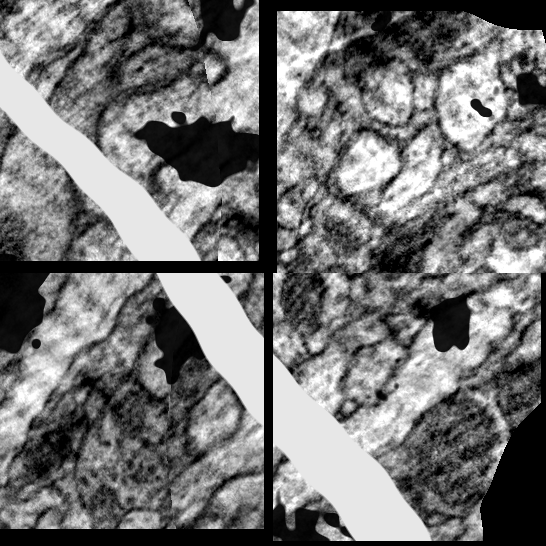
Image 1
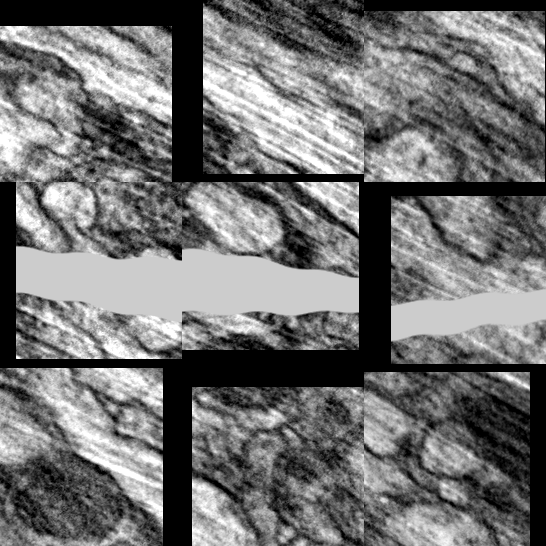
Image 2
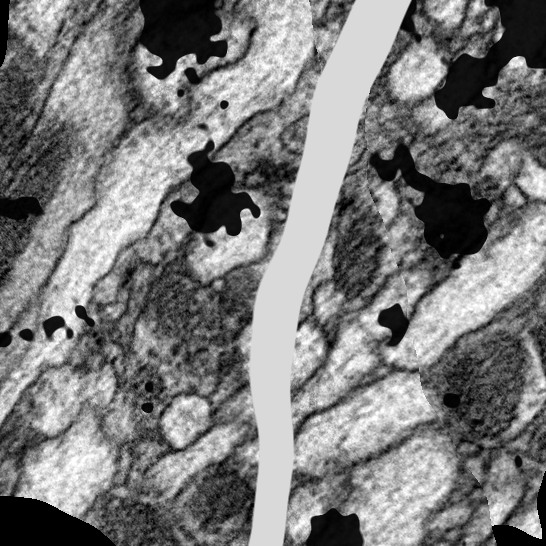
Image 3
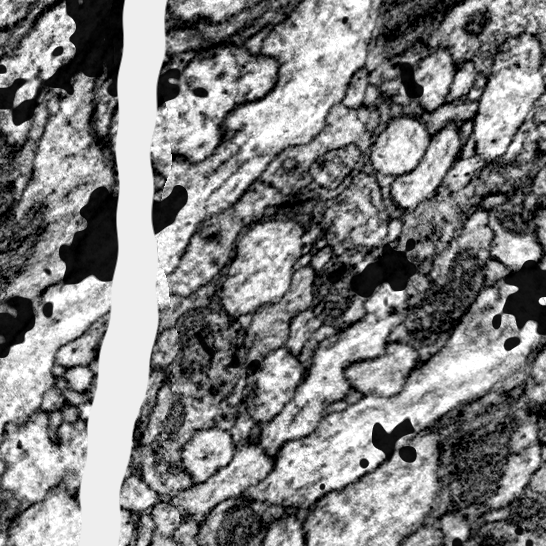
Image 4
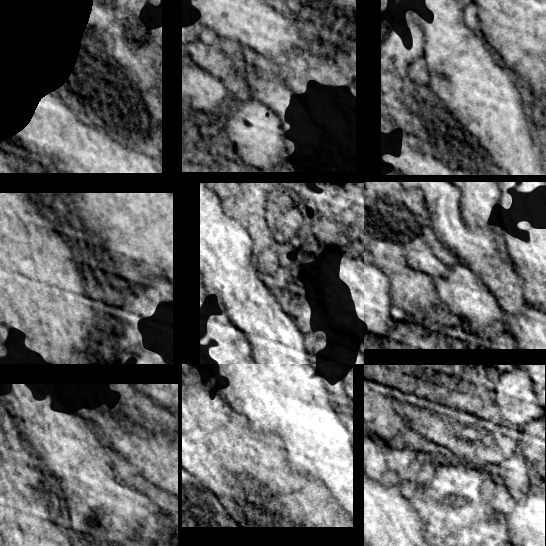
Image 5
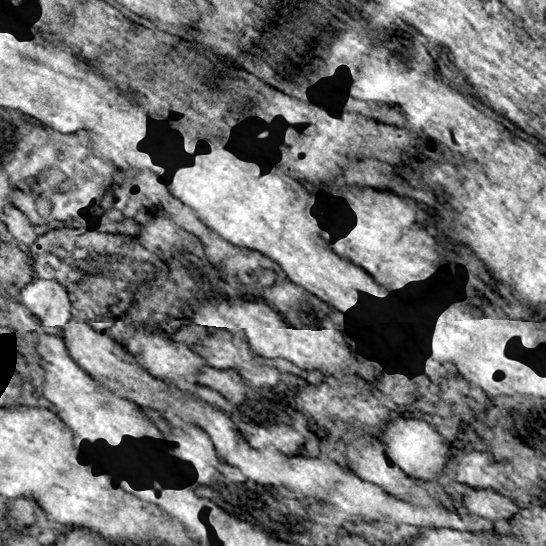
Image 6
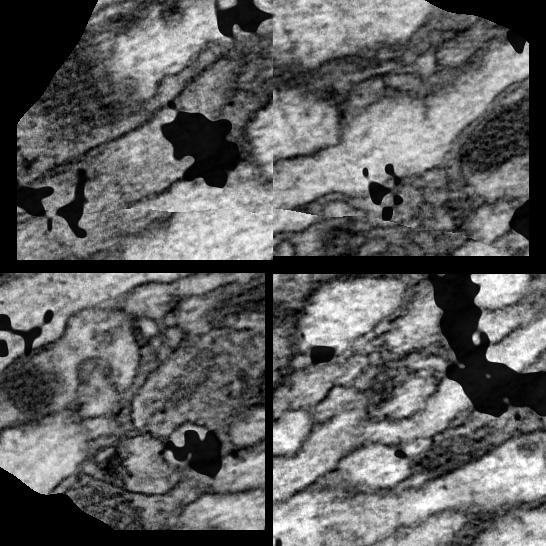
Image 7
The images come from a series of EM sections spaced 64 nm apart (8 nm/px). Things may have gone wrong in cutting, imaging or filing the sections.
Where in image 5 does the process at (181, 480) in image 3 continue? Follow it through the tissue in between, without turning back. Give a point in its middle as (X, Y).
(536, 335)

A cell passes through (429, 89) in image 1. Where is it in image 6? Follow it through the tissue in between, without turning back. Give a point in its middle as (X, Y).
(488, 505)

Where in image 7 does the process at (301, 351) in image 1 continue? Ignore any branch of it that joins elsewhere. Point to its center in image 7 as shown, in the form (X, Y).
(339, 397)

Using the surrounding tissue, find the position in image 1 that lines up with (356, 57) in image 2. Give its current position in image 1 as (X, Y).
(17, 240)

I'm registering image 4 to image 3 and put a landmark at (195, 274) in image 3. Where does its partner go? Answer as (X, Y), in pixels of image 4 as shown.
(223, 309)

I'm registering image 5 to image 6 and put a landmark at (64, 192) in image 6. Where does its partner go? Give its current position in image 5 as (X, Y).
(463, 495)

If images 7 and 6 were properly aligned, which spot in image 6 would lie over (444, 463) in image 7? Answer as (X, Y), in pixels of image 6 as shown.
(232, 504)

